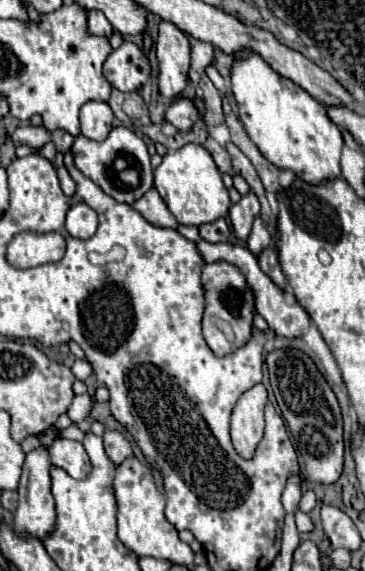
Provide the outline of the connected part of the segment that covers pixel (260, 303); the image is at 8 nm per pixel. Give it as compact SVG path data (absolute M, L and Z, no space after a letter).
M200 240L198 242L198 252L202 254L204 262L218 262L218 260L224 260L224 262L230 262L234 266L238 266L238 270L242 270L244 278L246 278L246 284L250 286L250 290L254 290L254 306L256 306L256 312L260 316L264 316L264 320L268 322L268 326L276 332L276 336L286 336L286 338L296 338L296 336L302 336L308 326L310 326L310 316L308 312L294 300L292 304L286 300L286 292L276 286L272 282L272 278L266 278L266 274L260 270L258 266L258 260L256 256L244 248L244 246L236 246L236 244L210 244L206 240Z

